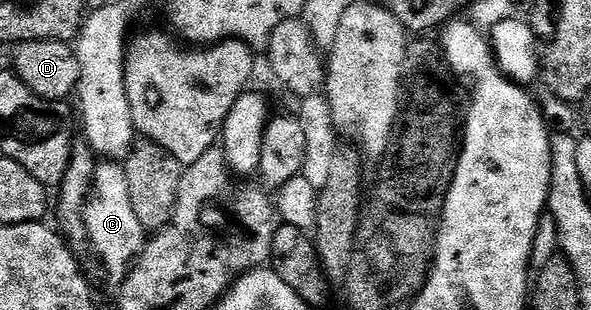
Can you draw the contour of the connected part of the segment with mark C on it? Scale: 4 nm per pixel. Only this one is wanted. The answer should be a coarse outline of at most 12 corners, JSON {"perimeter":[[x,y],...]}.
{"perimeter":[[96,164],[81,225],[104,271],[126,277],[145,244],[122,164]]}

